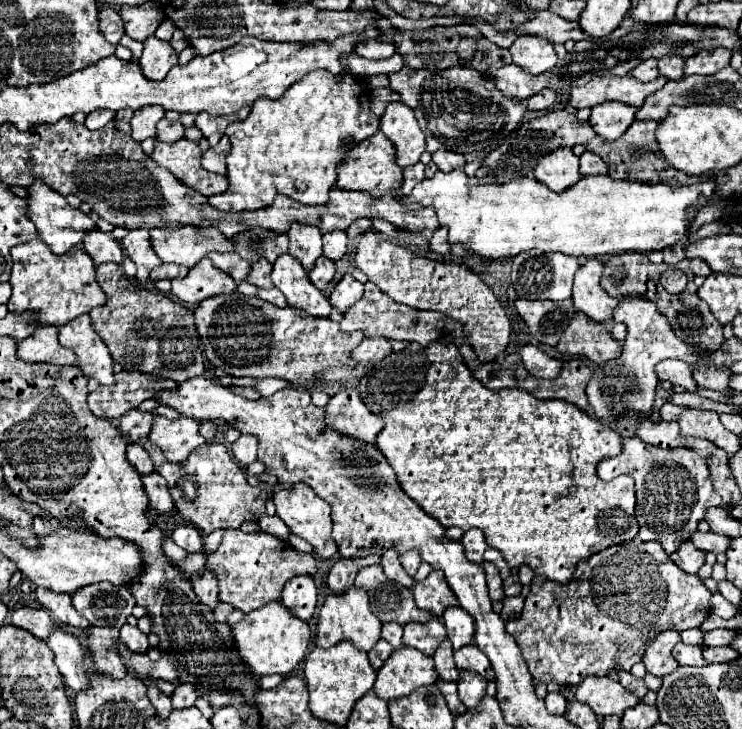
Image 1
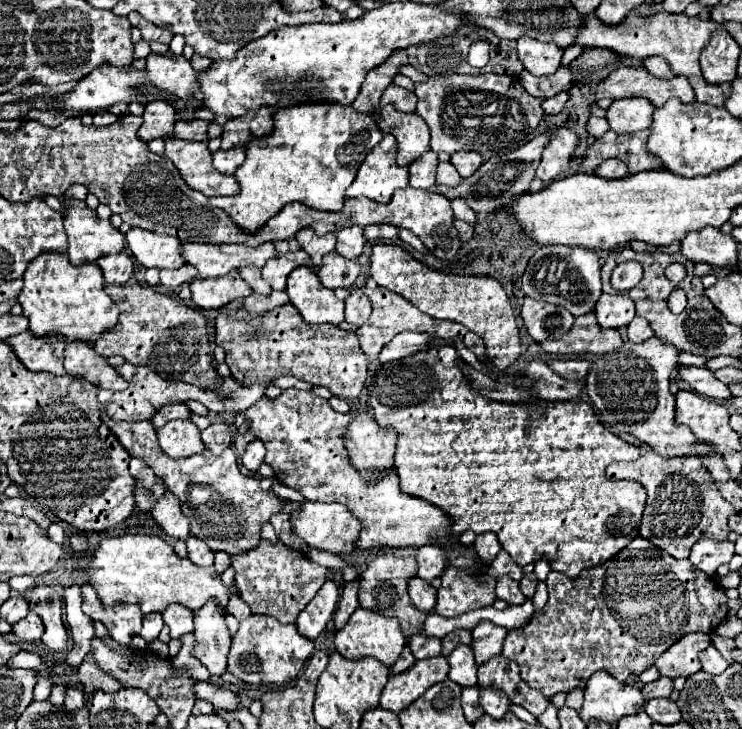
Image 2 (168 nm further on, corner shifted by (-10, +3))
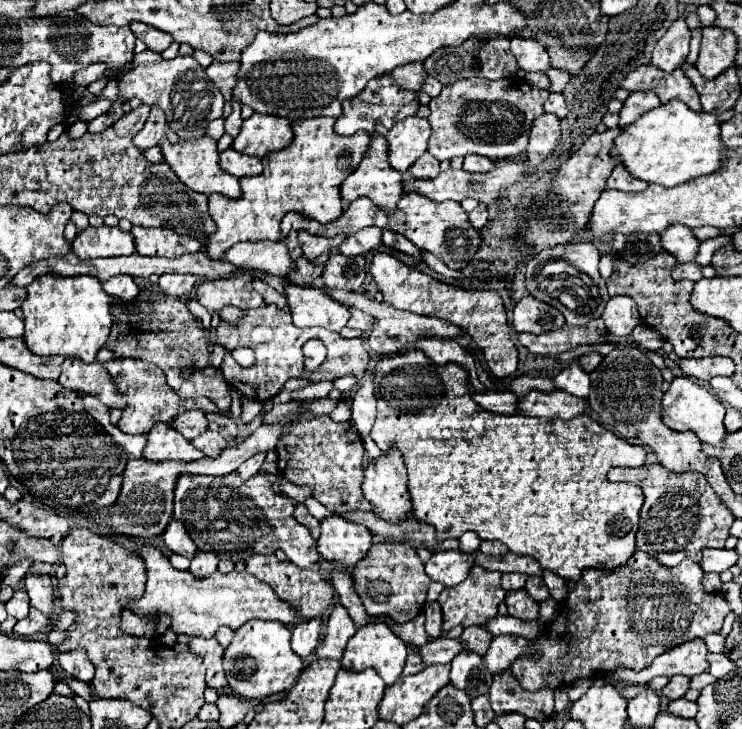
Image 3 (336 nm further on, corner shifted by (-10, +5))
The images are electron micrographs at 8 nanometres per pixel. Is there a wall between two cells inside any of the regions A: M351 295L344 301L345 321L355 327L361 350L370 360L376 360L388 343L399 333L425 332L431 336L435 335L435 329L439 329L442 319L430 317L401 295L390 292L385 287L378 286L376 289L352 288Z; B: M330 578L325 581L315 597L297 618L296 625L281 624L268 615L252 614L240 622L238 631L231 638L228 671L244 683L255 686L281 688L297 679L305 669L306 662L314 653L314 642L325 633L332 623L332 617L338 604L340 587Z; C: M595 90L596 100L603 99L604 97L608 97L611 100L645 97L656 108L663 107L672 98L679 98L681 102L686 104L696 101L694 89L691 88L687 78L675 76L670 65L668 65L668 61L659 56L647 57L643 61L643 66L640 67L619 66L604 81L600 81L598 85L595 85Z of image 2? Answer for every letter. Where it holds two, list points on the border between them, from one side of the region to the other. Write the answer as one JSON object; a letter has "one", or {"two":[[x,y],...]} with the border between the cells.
{"A":{"two":[[363,289],[363,293],[370,302],[371,311],[367,319],[355,328]]},"B":{"two":[[296,625],[296,630],[313,642]]},"C":{"two":[[643,65],[648,72],[660,78],[675,76]]}}

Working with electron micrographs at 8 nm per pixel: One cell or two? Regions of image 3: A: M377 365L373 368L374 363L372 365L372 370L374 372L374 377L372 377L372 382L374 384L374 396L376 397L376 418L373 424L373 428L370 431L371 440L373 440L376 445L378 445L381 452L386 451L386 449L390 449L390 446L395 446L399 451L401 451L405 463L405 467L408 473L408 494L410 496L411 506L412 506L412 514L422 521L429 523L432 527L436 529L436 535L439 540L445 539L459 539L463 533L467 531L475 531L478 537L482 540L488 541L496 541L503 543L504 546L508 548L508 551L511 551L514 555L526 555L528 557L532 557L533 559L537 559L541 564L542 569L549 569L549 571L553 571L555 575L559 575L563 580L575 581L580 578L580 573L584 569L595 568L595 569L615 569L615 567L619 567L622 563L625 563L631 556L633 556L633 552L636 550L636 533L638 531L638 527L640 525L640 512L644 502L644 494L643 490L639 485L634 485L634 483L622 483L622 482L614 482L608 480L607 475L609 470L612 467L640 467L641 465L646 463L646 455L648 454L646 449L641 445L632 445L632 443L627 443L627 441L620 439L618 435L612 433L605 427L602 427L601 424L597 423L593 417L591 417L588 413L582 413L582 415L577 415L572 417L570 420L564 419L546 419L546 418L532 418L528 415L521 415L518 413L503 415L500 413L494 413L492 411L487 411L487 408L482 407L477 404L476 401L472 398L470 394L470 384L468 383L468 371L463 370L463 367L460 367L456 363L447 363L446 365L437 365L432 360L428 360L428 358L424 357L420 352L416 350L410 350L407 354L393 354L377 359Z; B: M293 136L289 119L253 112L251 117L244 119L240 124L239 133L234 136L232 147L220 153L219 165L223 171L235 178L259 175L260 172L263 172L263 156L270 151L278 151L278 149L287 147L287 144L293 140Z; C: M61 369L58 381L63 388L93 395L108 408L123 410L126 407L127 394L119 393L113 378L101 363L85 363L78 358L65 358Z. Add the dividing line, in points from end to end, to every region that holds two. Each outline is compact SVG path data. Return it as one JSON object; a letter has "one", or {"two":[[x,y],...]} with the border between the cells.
{"A":"one","B":{"two":[[231,148],[246,153],[261,158]]},"C":"one"}

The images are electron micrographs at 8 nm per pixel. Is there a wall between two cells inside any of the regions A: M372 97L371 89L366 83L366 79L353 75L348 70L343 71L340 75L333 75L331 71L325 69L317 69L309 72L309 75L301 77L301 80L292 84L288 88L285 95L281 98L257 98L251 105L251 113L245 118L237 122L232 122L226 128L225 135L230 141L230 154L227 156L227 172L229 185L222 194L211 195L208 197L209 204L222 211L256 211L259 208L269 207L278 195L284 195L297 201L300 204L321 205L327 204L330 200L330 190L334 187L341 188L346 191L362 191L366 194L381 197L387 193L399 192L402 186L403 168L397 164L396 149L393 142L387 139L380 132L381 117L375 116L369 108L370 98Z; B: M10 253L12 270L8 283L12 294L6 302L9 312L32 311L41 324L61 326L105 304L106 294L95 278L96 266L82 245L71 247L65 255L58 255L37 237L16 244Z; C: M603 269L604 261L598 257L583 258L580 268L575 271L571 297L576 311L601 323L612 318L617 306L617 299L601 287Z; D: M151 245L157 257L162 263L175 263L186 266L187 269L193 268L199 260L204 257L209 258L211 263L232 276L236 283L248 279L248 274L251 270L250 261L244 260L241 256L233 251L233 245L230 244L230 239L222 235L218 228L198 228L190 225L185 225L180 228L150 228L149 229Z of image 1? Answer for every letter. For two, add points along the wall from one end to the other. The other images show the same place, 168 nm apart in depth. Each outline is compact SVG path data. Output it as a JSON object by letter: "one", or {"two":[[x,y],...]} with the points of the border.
{"A":{"two":[[379,132],[360,141],[344,155],[335,169],[336,186]]},"B":"one","C":"one","D":{"two":[[232,251],[212,250],[206,256]]}}

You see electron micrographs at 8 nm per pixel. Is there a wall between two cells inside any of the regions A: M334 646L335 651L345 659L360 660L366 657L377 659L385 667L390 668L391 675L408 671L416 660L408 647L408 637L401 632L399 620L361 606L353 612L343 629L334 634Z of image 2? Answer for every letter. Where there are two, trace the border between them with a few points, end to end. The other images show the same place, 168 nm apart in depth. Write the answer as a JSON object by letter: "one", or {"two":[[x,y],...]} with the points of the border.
{"A":{"two":[[407,646],[402,649],[394,663],[389,667]]}}

